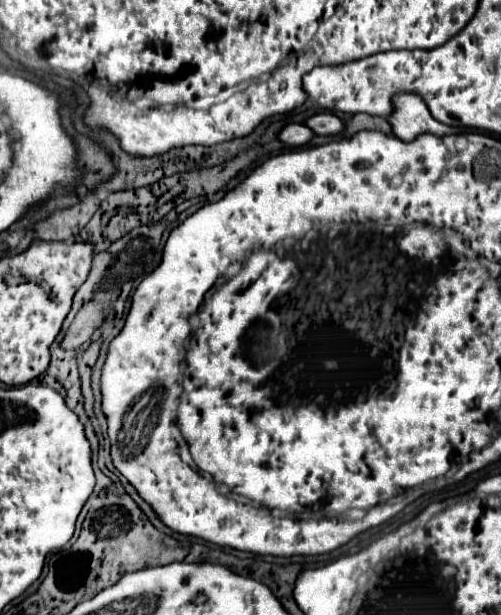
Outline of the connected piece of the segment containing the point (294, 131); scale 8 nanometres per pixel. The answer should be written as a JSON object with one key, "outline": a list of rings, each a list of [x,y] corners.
{"outline":[[[297,123],[285,125],[285,127],[279,131],[279,135],[277,135],[277,139],[283,141],[285,145],[289,145],[289,147],[301,147],[301,145],[305,145],[311,137],[313,137],[311,129],[305,127],[305,125],[297,125]]]}

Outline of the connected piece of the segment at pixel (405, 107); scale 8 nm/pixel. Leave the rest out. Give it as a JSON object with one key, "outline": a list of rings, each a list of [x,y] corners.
{"outline":[[[399,93],[393,97],[393,111],[387,117],[391,131],[401,141],[413,141],[417,135],[451,135],[459,133],[459,127],[447,127],[435,121],[417,93]]]}

